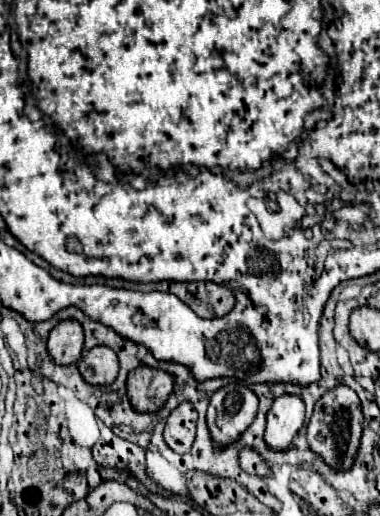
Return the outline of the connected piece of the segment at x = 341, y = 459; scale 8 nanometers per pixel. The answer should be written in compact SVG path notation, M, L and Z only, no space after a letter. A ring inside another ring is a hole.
M337 386L317 400L311 424L307 426L307 444L315 454L323 458L323 462L329 468L345 472L351 470L357 458L361 432L363 432L363 412L355 390L351 390L349 386Z

